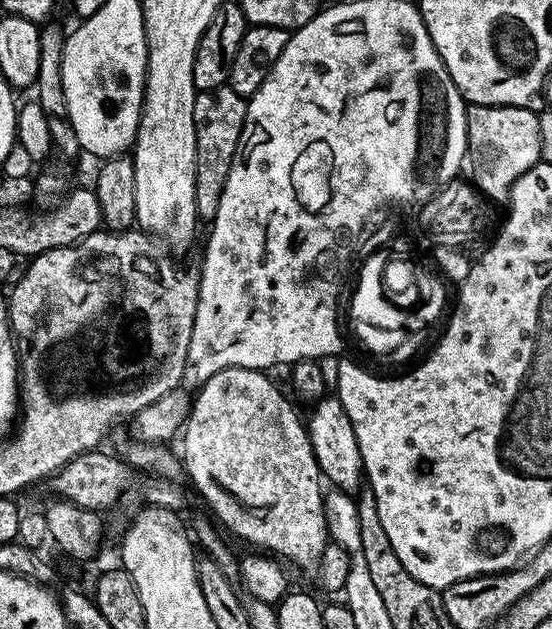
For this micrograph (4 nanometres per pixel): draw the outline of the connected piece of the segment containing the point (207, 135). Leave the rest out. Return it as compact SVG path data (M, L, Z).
M223 85L217 89L201 89L194 99L194 127L196 128L196 166L194 167L194 203L196 216L201 222L211 223L218 211L218 201L222 199L222 187L226 187L226 175L234 163L242 127L246 119L247 100L230 86Z

